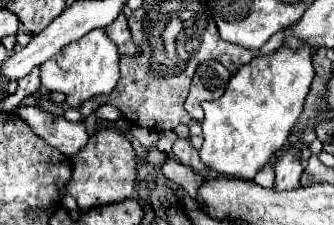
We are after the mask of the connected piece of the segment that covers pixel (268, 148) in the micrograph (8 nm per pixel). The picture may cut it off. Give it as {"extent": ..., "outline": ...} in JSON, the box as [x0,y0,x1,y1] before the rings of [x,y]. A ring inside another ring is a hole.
{"extent":[200,45,314,179],"outline":[[[302,45],[298,51],[280,47],[270,55],[256,55],[246,67],[232,75],[226,93],[218,101],[202,103],[206,117],[202,121],[204,145],[200,159],[208,169],[222,175],[254,179],[284,147],[314,79],[312,53],[312,47]]]}

